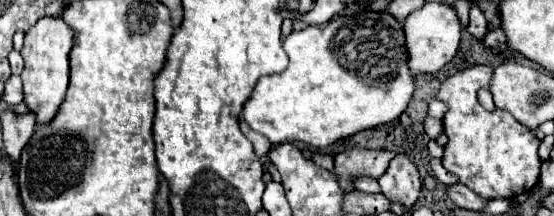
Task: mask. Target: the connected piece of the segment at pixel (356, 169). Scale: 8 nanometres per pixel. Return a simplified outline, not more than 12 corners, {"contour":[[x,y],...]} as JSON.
{"contour":[[344,150],[334,158],[334,176],[344,192],[354,178],[380,178],[394,152]]}

